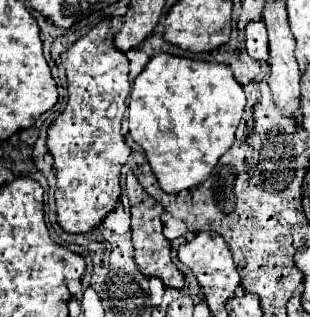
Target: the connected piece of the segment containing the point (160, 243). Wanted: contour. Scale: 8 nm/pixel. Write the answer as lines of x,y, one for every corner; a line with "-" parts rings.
131,171
127,173
125,189
131,203
131,233
133,233
133,247
135,247
135,263
139,265
139,271
147,277
159,277
165,283
165,287
181,289
183,273
171,261
171,243
163,235
163,223
161,223
163,205
145,193
145,189
139,185
139,181

